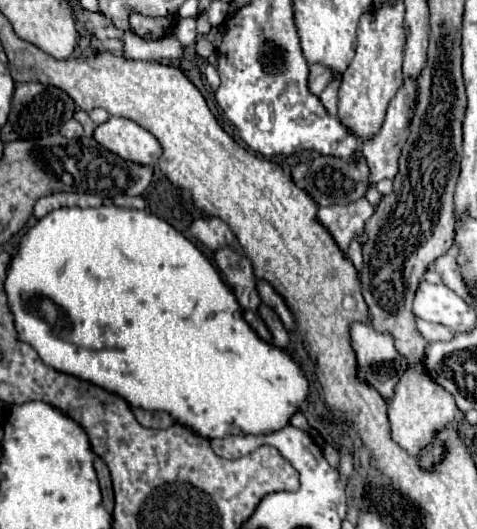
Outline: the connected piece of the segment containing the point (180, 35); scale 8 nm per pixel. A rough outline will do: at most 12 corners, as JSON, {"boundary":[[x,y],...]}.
{"boundary":[[196,19],[178,23],[176,39],[186,47],[196,41]]}

